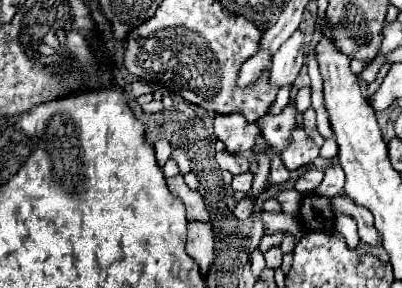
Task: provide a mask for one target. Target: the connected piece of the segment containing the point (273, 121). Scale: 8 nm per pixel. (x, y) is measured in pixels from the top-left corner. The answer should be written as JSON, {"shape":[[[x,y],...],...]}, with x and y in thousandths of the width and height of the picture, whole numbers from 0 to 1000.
{"shape":[[[729,351],[714,358],[714,372],[694,399],[654,399],[644,413],[649,469],[659,490],[654,538],[669,552],[694,545],[724,497],[724,462],[739,448],[739,372]]]}

